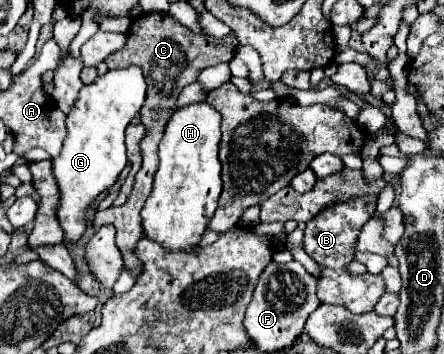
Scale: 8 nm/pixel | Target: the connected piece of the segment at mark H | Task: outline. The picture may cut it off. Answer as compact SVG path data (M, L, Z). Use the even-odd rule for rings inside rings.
M190 103L178 109L166 125L160 141L160 167L154 177L154 189L140 217L146 237L168 251L194 253L200 249L200 239L208 229L222 191L222 165L218 159L220 135L220 113L206 103Z

